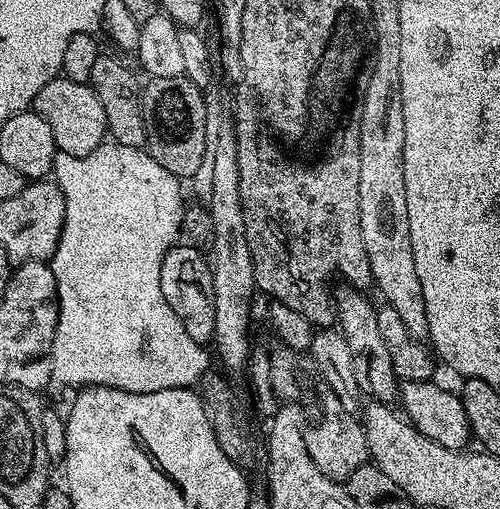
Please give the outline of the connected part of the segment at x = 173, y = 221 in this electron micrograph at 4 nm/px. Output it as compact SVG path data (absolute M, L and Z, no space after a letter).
M105 141L100 144L94 153L86 157L74 157L70 153L57 151L56 160L52 166L54 182L60 187L62 197L65 199L65 221L61 229L61 237L57 248L50 260L50 266L54 273L56 282L56 303L60 306L60 322L56 324L54 341L52 342L52 377L51 382L61 383L64 387L71 389L83 389L86 387L113 387L130 393L154 393L166 389L178 389L179 387L195 388L204 374L210 369L208 363L209 348L202 343L196 343L186 329L182 329L182 321L178 321L178 313L166 305L164 294L160 288L160 270L164 254L171 247L177 246L180 235L180 227L186 223L186 206L184 199L180 196L181 180L171 175L158 161L154 161L147 150L122 145L115 141Z

